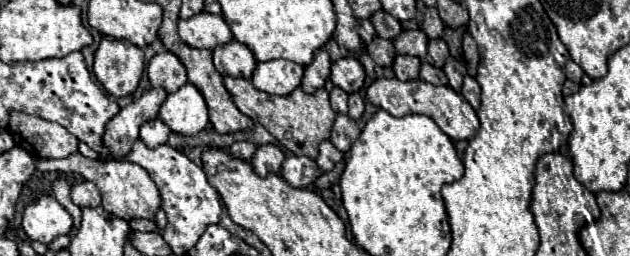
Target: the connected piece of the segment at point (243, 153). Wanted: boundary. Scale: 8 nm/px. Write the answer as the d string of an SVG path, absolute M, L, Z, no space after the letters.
M236 142L236 144L230 146L230 156L240 158L244 162L250 162L254 150L256 150L256 146L252 142Z

